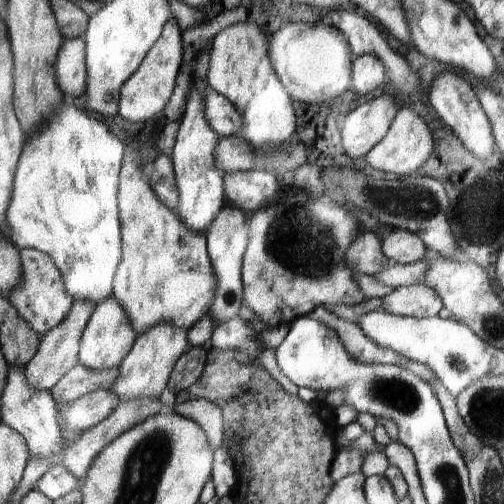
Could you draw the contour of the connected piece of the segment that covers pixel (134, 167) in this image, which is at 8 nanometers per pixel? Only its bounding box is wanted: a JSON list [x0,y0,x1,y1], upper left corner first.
[115,148,219,335]

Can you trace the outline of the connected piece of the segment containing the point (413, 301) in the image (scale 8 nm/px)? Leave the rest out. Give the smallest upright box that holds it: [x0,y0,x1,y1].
[382,283,444,320]

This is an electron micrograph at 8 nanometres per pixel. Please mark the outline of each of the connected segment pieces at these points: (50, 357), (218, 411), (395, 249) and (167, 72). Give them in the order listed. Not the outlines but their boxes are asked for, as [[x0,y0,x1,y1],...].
[[27,301,97,390],[173,397,226,452],[383,230,429,263],[118,20,184,124]]

